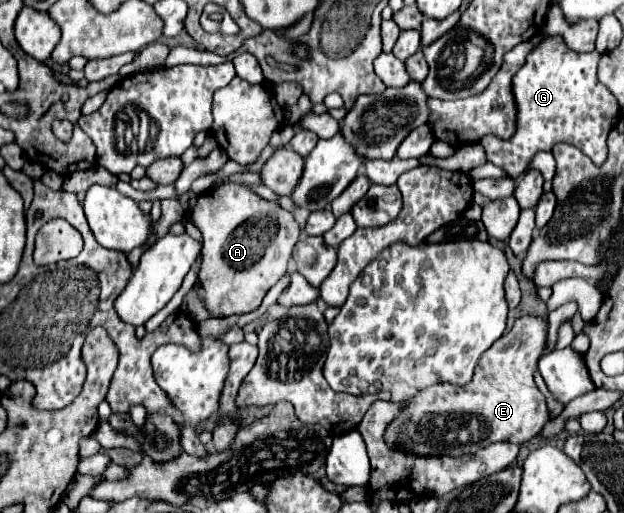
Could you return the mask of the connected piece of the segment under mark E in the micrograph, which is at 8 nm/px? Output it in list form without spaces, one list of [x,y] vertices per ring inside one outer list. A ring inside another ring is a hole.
[[[524,315],[516,319],[514,327],[482,355],[482,361],[474,371],[472,389],[470,385],[464,385],[462,389],[454,389],[452,385],[432,385],[430,389],[418,391],[414,397],[406,401],[402,411],[386,427],[386,445],[390,449],[400,449],[404,453],[412,453],[418,457],[462,457],[476,453],[478,449],[484,449],[496,441],[508,441],[516,445],[530,441],[548,421],[544,395],[534,383],[538,359],[546,343],[546,333],[548,321],[538,315]]]

